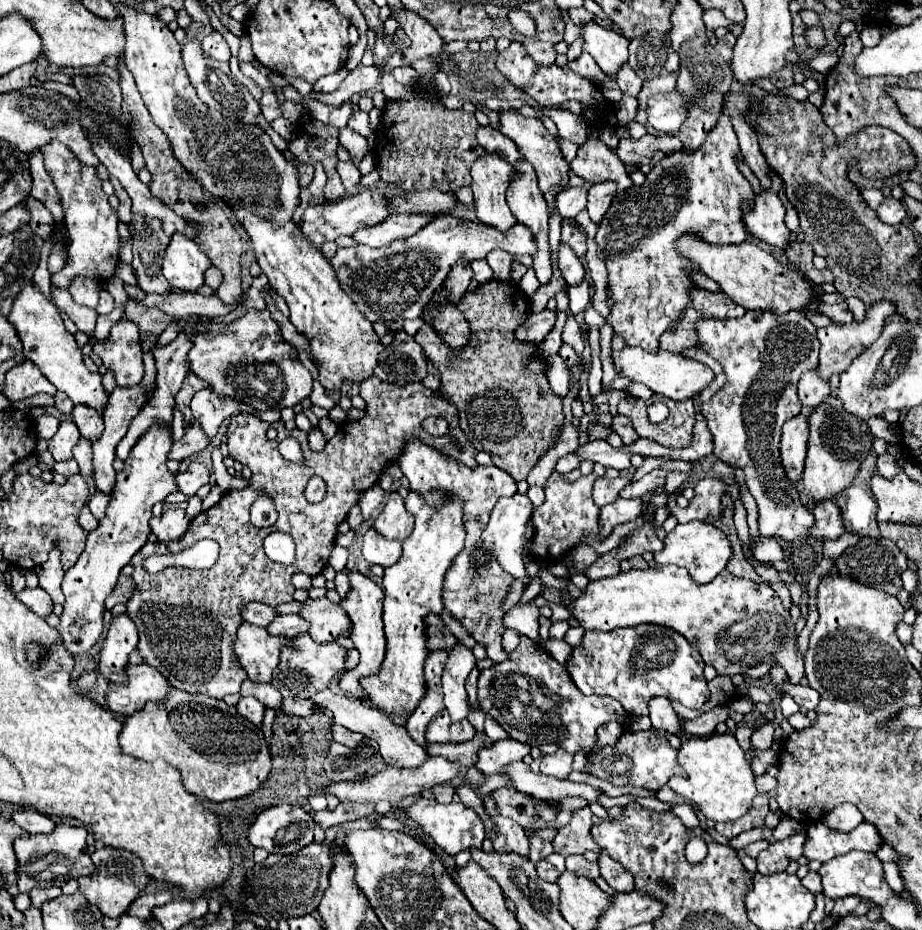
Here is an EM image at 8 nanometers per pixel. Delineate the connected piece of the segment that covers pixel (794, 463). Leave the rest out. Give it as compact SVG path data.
M795 416L783 424L781 460L789 480L797 482L803 474L803 460L807 456L807 416Z

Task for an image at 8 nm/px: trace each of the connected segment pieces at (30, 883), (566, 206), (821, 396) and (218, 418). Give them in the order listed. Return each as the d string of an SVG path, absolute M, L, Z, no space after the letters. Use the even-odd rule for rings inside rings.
M57 824L51 834L37 834L29 838L15 840L15 854L19 858L19 880L17 886L21 892L31 892L33 888L51 888L65 884L71 878L91 876L95 866L87 854L87 830L67 824Z
M569 186L565 192L559 192L555 196L557 210L563 218L575 218L585 206L587 206L587 192L585 186Z
M815 370L805 372L799 380L799 400L803 406L819 406L831 392L831 382L823 380Z
M209 388L199 390L191 402L191 412L199 420L201 428L205 430L205 434L209 438L213 438L217 434L217 428L221 426L221 422L225 418L239 414L243 410L249 412L251 406L245 402L237 402L233 398L221 398L217 394L213 394Z

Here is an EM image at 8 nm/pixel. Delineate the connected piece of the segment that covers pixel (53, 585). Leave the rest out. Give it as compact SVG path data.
M53 546L53 550L49 552L49 560L45 564L41 564L39 568L35 568L35 574L39 576L39 586L53 598L53 602L63 604L65 596L61 592L61 582L63 582L65 570L61 568L59 546Z

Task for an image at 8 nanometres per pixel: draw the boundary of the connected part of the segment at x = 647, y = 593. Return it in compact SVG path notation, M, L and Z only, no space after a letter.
M657 566L649 570L619 572L613 578L589 582L583 594L573 602L571 614L585 630L613 630L637 624L663 624L683 634L693 644L703 662L711 664L717 674L743 674L761 680L779 664L791 684L805 678L803 658L797 654L797 638L789 636L791 614L781 598L767 584L737 578L721 572L709 584L695 584L685 568Z

